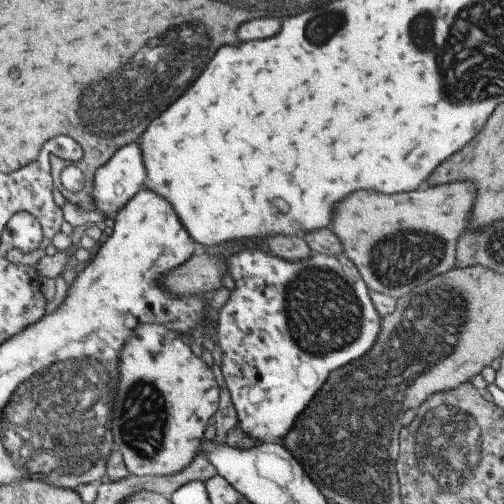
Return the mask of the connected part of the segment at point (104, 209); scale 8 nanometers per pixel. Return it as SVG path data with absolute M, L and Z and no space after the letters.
M138 141L120 148L108 163L95 172L92 197L96 210L100 210L102 214L117 214L139 193L140 188L143 188L145 178L146 169L142 160L142 148Z

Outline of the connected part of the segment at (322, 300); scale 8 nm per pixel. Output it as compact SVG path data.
M240 250L238 254L234 254L232 258L226 259L226 268L236 283L236 288L232 291L232 295L228 298L228 302L215 313L216 342L222 349L222 374L226 382L227 389L237 412L237 426L242 432L246 432L252 440L259 443L267 434L276 439L284 440L282 436L288 434L292 430L292 424L296 422L298 414L306 408L306 404L310 402L312 394L316 394L320 390L320 386L324 386L324 382L328 380L330 372L360 358L376 340L378 336L378 328L382 326L382 316L376 312L372 300L370 300L370 290L364 282L360 271L356 265L346 256L328 256L328 254L314 253L308 260L298 260L298 262L286 262L277 256L270 256L266 252L260 250Z

